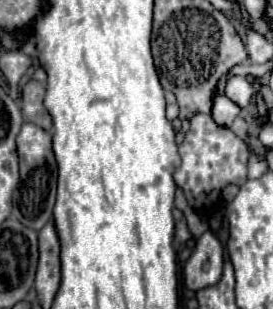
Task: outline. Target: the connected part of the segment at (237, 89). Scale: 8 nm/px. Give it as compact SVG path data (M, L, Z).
M233 75L227 81L227 89L225 95L235 101L239 107L247 107L251 97L253 97L253 85L249 83L249 79L245 75Z

